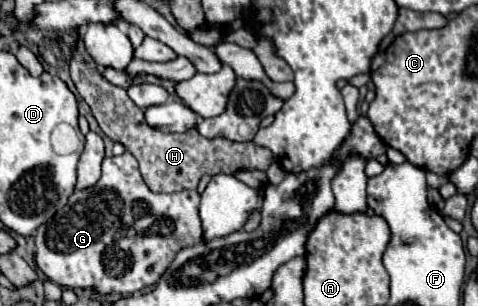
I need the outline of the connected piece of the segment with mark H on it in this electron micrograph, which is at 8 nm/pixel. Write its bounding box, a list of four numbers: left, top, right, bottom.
[70,42,274,192]

